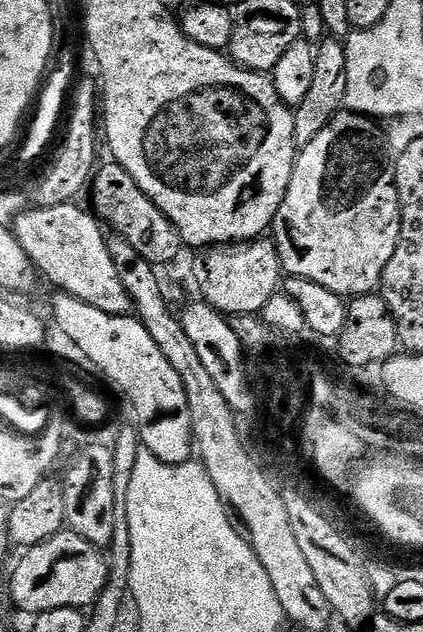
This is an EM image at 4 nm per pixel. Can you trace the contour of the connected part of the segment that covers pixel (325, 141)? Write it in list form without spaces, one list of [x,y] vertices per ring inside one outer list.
[[[343,110],[332,118],[332,122],[328,126],[324,126],[324,130],[320,130],[320,134],[316,134],[316,138],[312,138],[312,142],[301,145],[300,151],[295,155],[292,178],[288,182],[284,202],[280,202],[280,210],[272,225],[272,239],[282,263],[282,271],[287,277],[299,276],[308,282],[316,282],[316,286],[324,286],[324,290],[332,290],[338,296],[353,298],[368,296],[379,291],[384,266],[388,266],[392,254],[396,254],[396,246],[400,242],[401,225],[402,211],[400,210],[398,187],[394,181],[394,160],[386,142],[385,132],[369,116],[359,116],[357,112]]]

